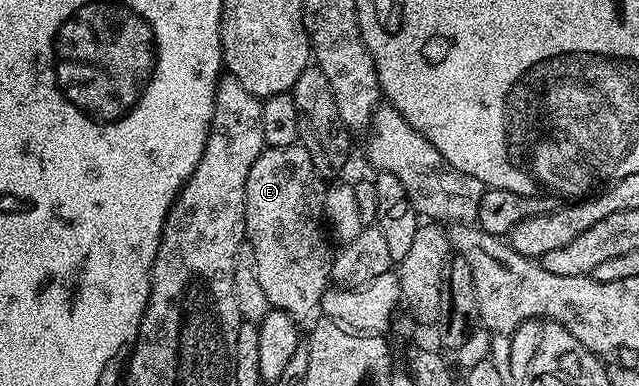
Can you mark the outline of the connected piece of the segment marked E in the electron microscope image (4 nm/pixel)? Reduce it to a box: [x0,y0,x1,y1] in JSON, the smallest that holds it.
[245,145,331,317]

